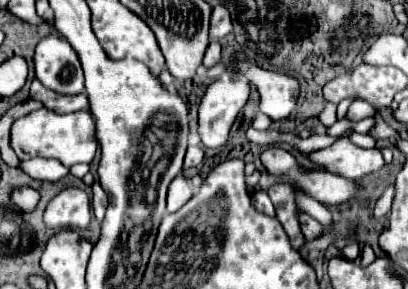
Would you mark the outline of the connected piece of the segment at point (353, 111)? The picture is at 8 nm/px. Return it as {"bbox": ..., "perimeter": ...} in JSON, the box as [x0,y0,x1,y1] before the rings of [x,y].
{"bbox":[346,99,375,121],"perimeter":[[[356,99],[350,105],[346,117],[352,121],[359,121],[374,114],[375,111],[369,103]]]}

